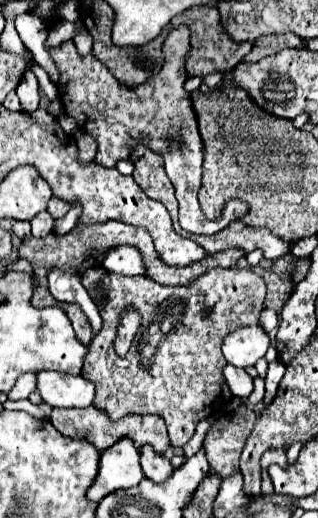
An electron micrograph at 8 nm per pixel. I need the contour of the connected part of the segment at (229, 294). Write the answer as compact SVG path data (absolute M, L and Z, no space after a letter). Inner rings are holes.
M213 268L197 278L197 282L189 286L161 286L145 276L121 276L121 274L105 274L99 280L97 286L97 306L99 314L103 318L101 330L93 336L89 344L89 354L85 354L85 366L81 368L81 376L89 378L95 388L95 400L93 406L97 410L105 410L109 420L119 420L127 414L159 414L167 422L169 430L169 446L183 448L185 442L193 436L195 426L201 418L207 418L215 414L217 406L221 402L227 402L231 398L231 392L227 388L223 368L227 366L223 354L221 354L221 342L223 338L241 326L257 324L259 314L265 308L265 282L259 274L251 272L249 268ZM125 308L137 308L143 316L141 332L135 336L133 346L129 348L127 356L117 356L113 350L113 338L117 330L117 320L121 310Z

